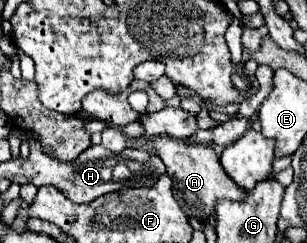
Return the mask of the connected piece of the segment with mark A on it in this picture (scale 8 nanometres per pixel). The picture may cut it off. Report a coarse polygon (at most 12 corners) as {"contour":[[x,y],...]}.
{"contour":[[152,139],[190,219],[216,227],[220,199],[240,189],[218,153],[200,143]]}

